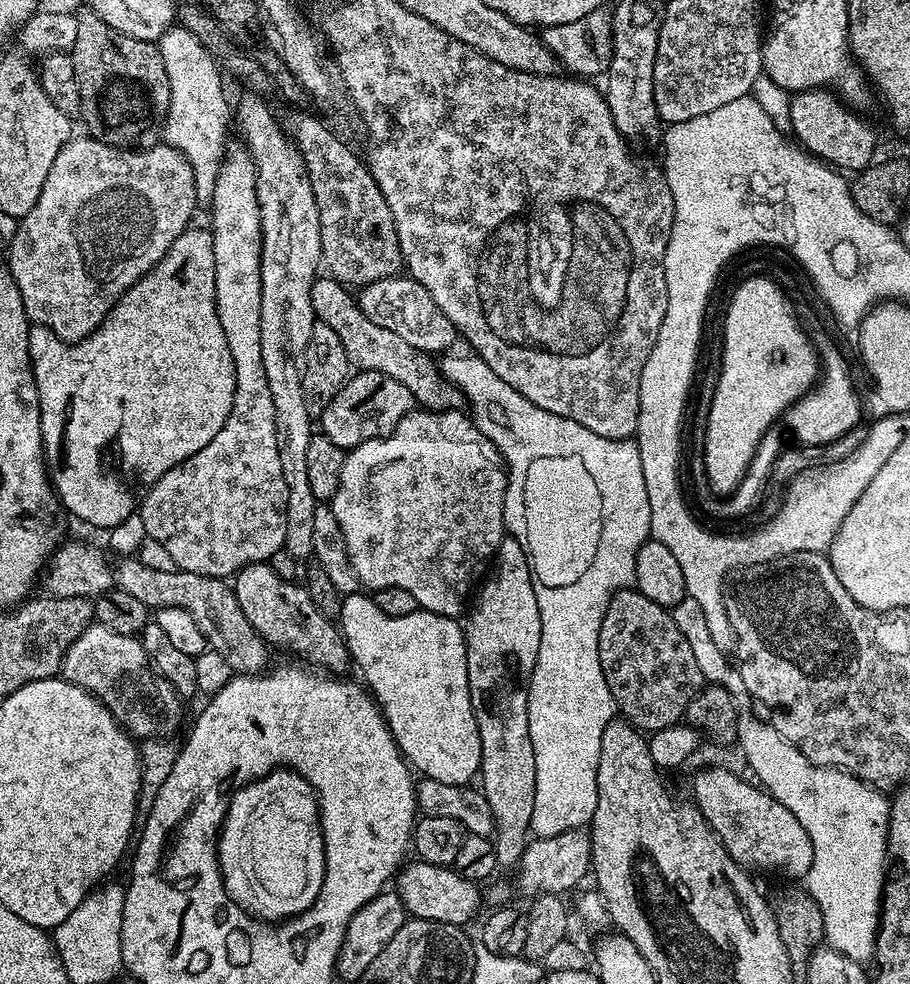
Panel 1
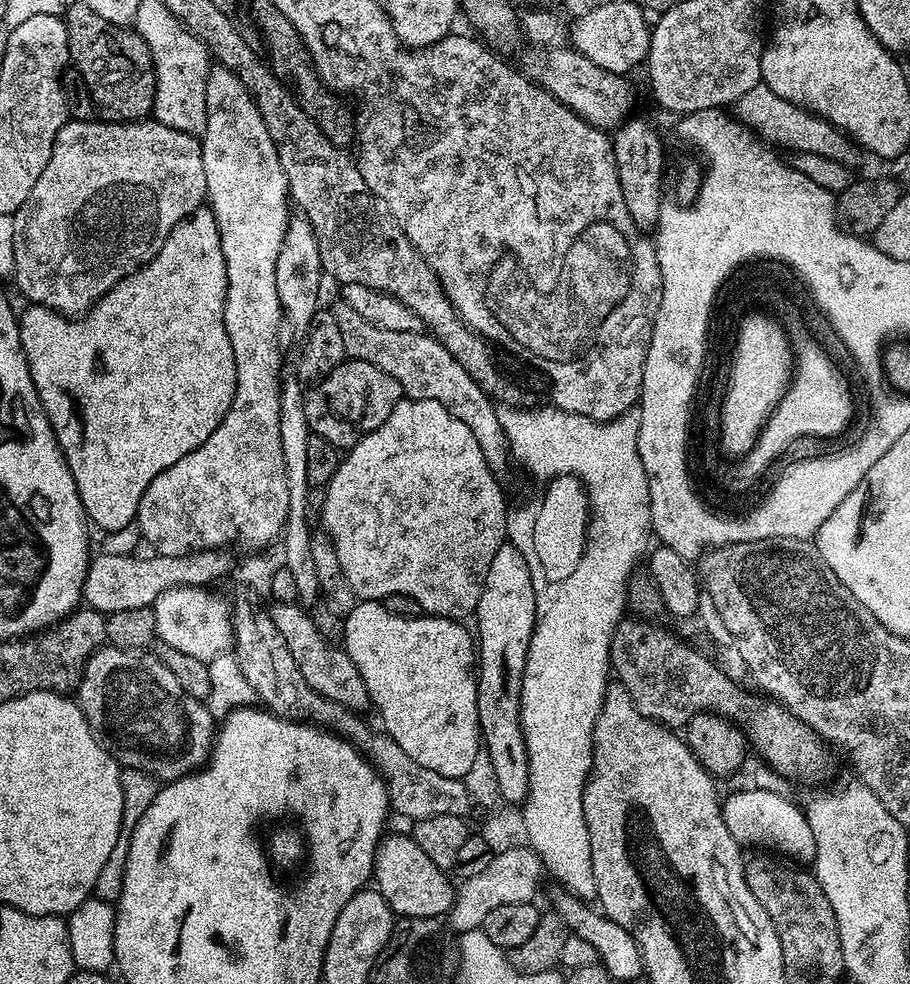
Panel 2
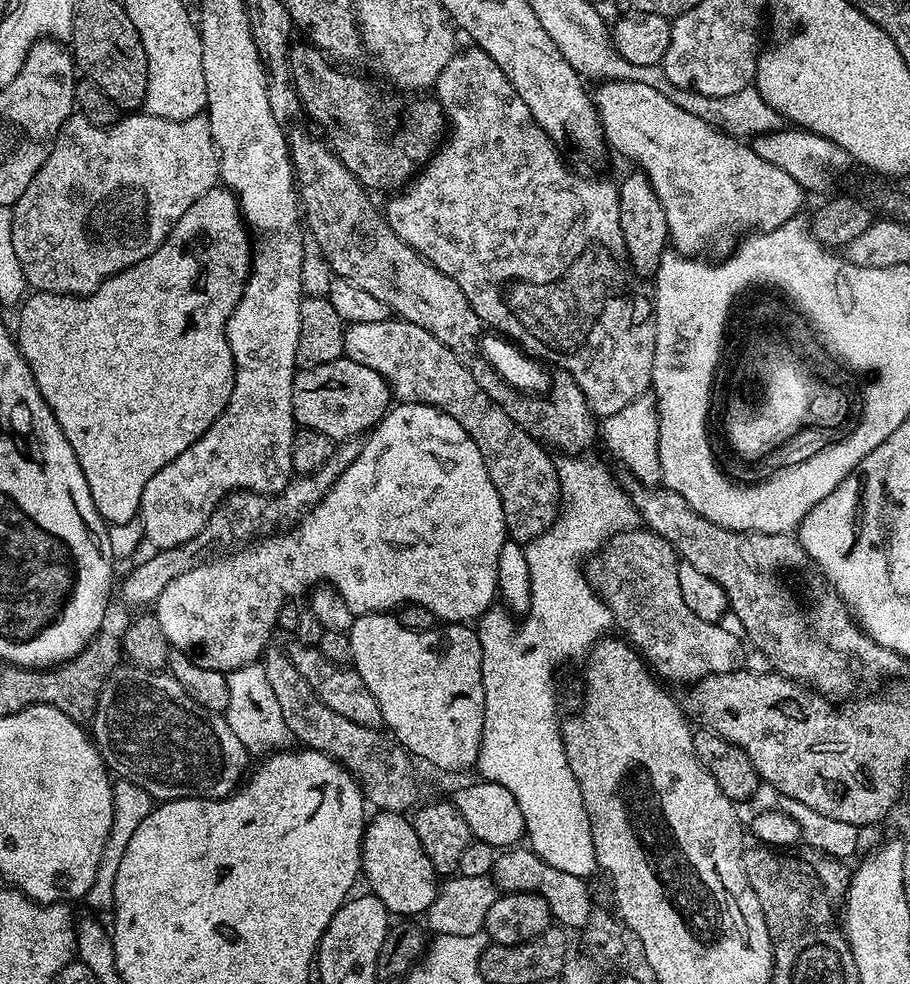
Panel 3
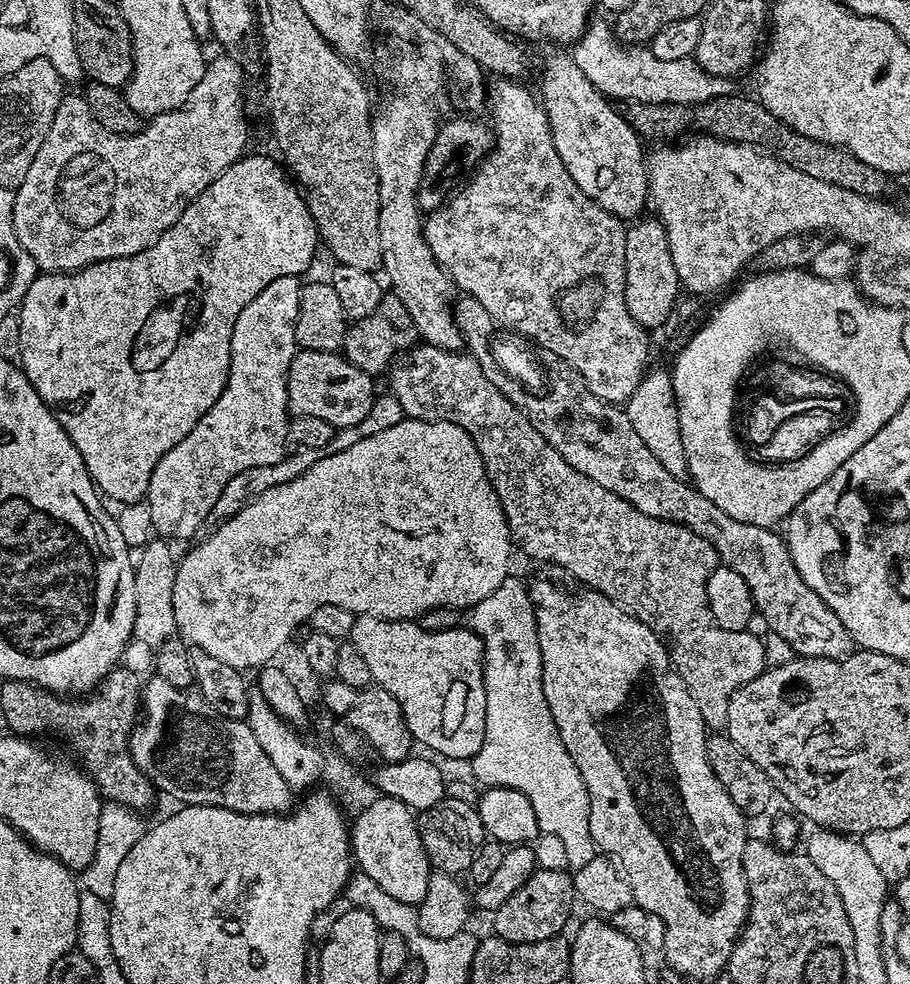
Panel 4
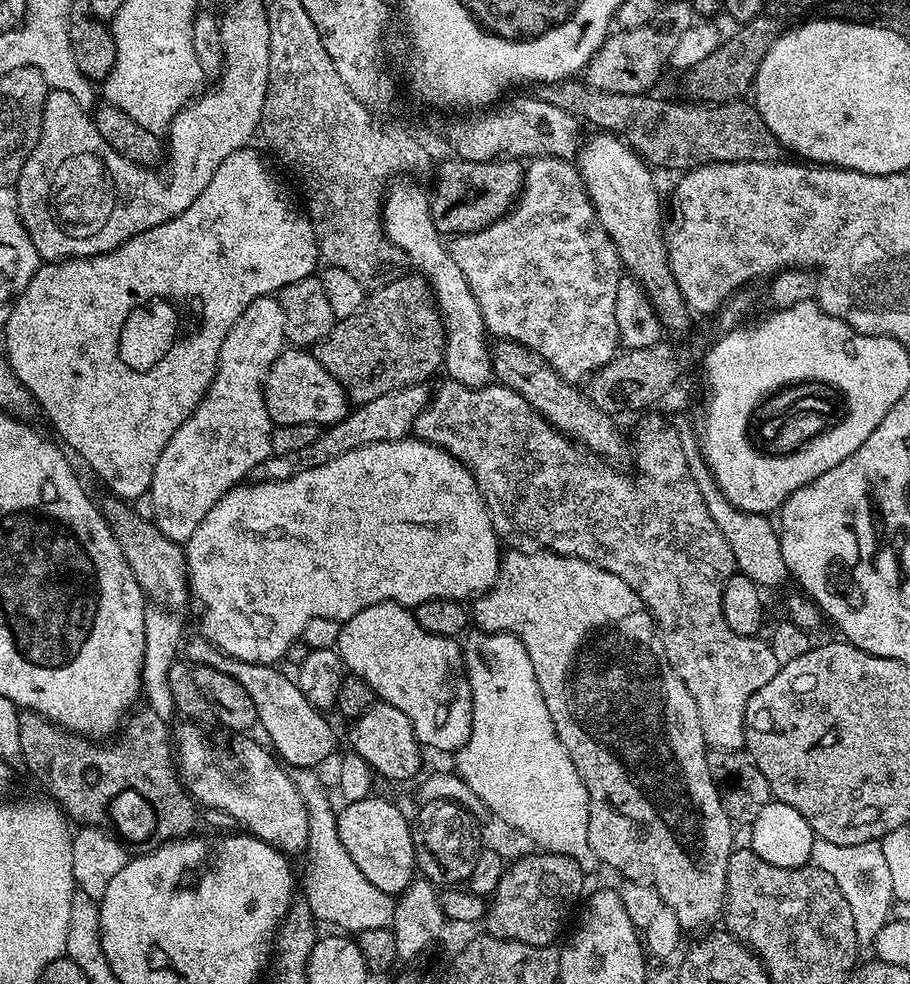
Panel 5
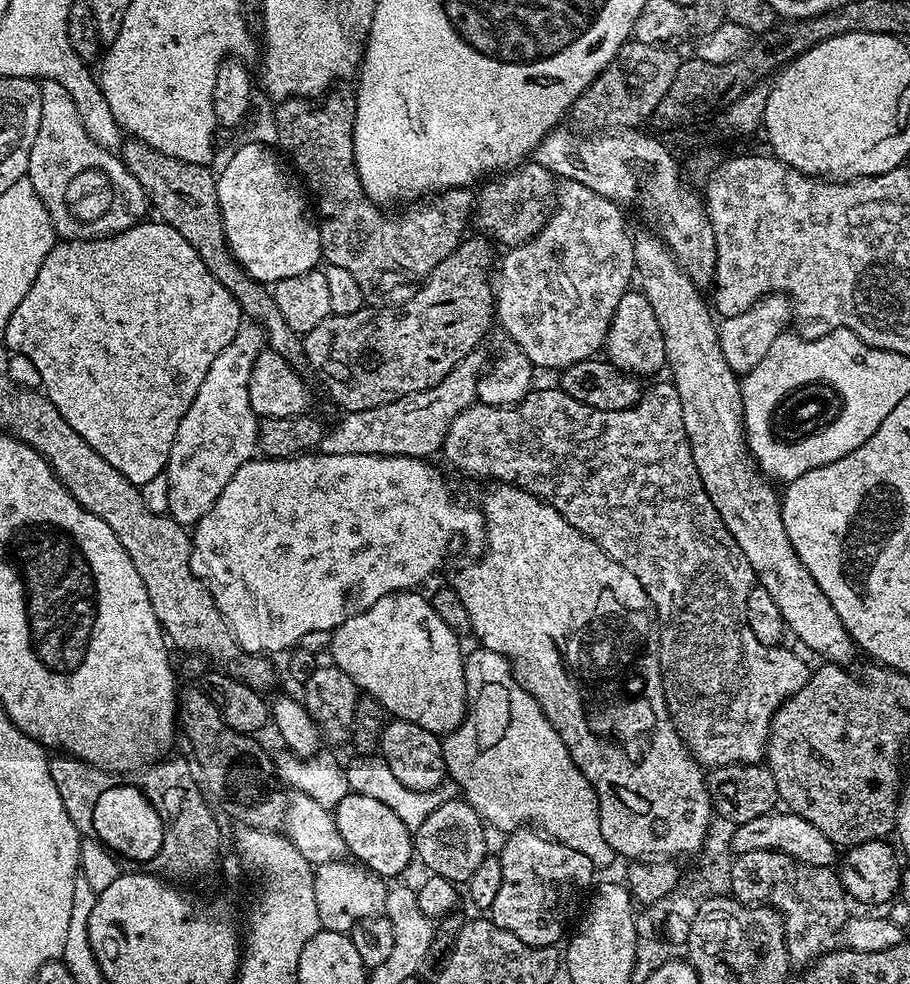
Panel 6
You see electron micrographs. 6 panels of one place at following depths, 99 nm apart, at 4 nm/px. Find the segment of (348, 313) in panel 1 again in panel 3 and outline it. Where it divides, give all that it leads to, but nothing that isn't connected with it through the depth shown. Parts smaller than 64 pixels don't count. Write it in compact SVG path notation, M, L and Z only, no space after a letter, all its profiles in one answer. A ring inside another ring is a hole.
M389 318L382 322L358 322L357 324L350 324L344 330L344 356L349 360L358 362L362 366L370 366L370 370L378 370L378 374L382 374L382 378L388 383L392 390L393 397L401 404L429 404L435 408L440 408L446 414L450 414L450 418L454 418L466 430L466 434L470 434L470 438L474 438L474 442L478 446L478 450L482 450L482 458L486 462L486 470L490 474L490 482L494 482L494 490L498 490L498 498L502 498L502 514L506 518L506 526L508 527L508 534L516 543L528 545L537 536L545 531L546 524L540 521L540 512L555 513L558 508L557 492L560 487L560 480L556 476L556 464L551 460L549 449L540 441L535 440L533 436L526 430L522 430L522 426L518 426L514 422L514 418L510 418L510 414L506 414L506 410L502 410L494 403L483 390L478 386L478 382L474 382L474 378L470 374L470 370L462 361L452 353L446 346L442 346L442 342L438 342L438 338L434 338L434 334L426 334L426 330L422 330L422 326L414 326L414 322L406 322L399 318Z

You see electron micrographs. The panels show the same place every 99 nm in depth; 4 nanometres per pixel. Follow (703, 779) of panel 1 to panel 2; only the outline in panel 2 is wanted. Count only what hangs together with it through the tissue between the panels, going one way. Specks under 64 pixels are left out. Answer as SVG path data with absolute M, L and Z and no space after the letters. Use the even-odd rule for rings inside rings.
M753 786L746 788L745 792L734 793L729 800L725 799L722 804L726 830L730 830L730 834L735 838L737 844L741 846L753 844L756 850L768 850L764 848L773 848L776 852L785 852L785 854L789 856L787 859L792 862L800 862L796 860L815 861L816 843L814 842L814 830L810 830L810 822L804 817L803 807L801 807L797 801L795 804L794 801L788 800L789 797L787 795L768 793L764 789L758 789Z

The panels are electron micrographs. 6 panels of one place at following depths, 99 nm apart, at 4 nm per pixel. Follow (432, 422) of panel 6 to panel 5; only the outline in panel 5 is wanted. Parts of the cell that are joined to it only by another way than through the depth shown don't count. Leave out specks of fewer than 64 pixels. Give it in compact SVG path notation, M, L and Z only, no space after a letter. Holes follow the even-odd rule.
M416 384L401 391L391 391L382 394L370 402L357 405L348 415L337 424L329 425L314 442L304 449L294 450L294 454L275 454L266 457L250 473L253 481L257 480L285 480L294 478L294 474L302 474L302 470L310 470L314 466L325 465L327 461L348 453L358 446L373 444L376 441L398 441L405 439L411 432L418 414L427 407L431 400L432 390L429 385Z

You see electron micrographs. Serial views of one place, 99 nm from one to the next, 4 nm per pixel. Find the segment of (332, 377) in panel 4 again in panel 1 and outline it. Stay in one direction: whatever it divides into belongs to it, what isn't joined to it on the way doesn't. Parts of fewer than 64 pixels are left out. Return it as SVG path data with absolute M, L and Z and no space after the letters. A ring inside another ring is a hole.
M361 372L349 375L344 384L334 394L334 398L324 407L324 412L318 418L318 424L322 427L323 435L334 442L334 446L351 450L362 442L389 436L402 422L402 418L413 411L414 401L410 390L402 386L394 378L390 378L381 372Z

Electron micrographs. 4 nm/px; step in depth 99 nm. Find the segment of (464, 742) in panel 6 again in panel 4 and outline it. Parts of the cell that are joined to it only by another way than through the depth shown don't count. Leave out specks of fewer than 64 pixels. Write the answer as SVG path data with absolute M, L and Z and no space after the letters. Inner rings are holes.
M509 574L502 580L498 589L494 590L489 597L482 599L476 603L475 606L467 611L466 624L476 636L480 637L483 642L484 653L484 689L486 690L486 730L484 731L484 741L482 742L482 750L478 750L478 754L473 756L470 761L470 767L477 781L489 788L506 787L513 788L516 791L520 791L530 800L530 805L534 808L534 814L537 815L538 826L540 832L545 836L553 836L554 839L560 843L560 848L564 851L564 856L568 859L567 867L575 870L590 862L595 858L598 853L596 843L592 841L590 834L590 810L588 809L588 796L586 786L582 782L582 777L578 774L578 769L574 766L574 762L571 761L570 755L568 755L566 747L562 744L562 739L559 738L559 727L557 717L554 715L553 710L547 706L546 698L543 696L543 678L541 672L541 658L544 655L542 645L538 642L538 630L540 632L540 626L537 621L530 622L531 618L534 618L534 612L532 609L531 598L529 594L529 583L527 580L516 576L516 574Z

